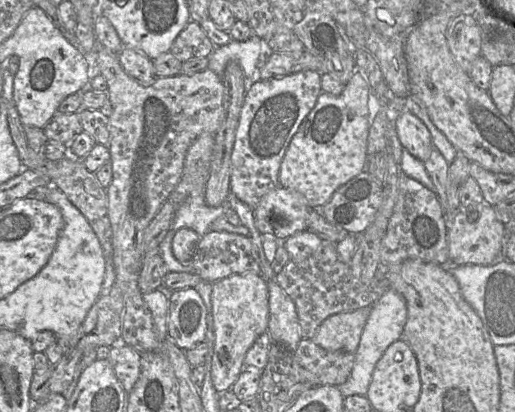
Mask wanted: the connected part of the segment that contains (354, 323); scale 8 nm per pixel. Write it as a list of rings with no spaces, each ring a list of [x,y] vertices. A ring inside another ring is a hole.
[[[367,306],[329,316],[311,340],[327,351],[355,354],[370,312],[371,307]]]

